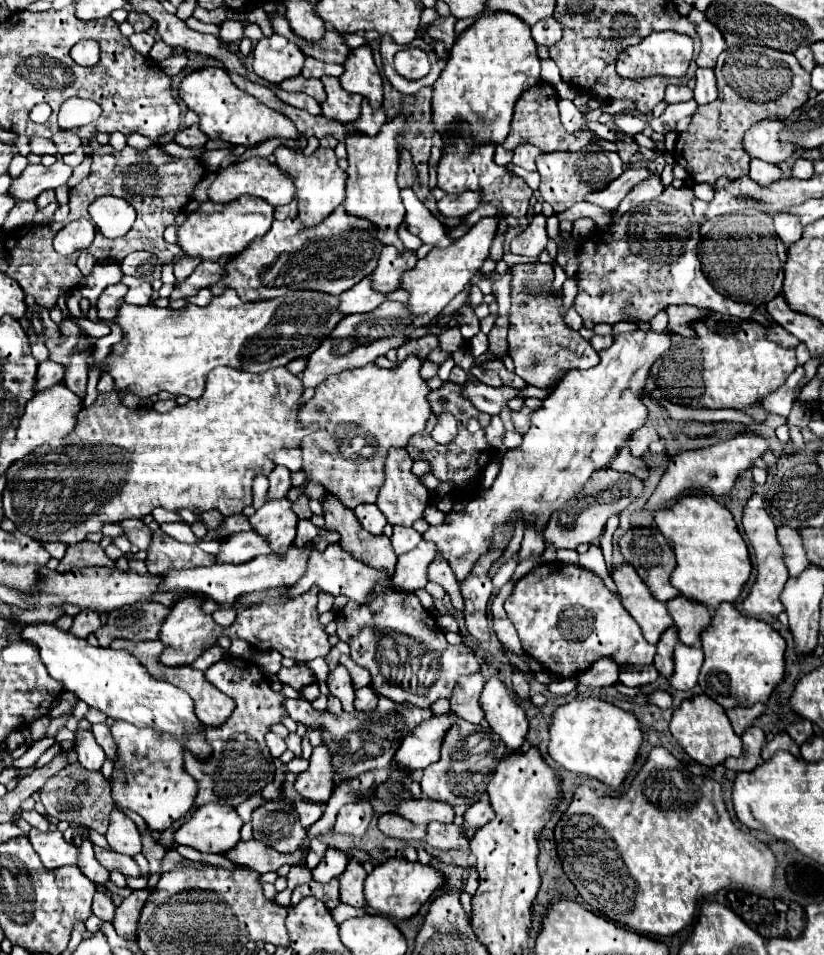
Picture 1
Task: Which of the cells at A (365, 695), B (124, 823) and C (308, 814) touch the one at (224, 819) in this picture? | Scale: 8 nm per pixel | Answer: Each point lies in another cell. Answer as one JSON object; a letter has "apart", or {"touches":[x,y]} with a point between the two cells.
{"A":"apart","B":"apart","C":"apart"}

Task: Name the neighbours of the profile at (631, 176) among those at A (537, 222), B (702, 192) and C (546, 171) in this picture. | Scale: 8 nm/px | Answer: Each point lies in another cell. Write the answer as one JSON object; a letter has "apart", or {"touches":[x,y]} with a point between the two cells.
{"A":"apart","B":"apart","C":{"touches":[606,185]}}

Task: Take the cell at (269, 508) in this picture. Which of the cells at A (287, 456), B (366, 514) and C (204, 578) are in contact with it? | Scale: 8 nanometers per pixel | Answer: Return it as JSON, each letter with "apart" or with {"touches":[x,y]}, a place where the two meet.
{"A":"apart","B":"apart","C":{"touches":[284,551]}}

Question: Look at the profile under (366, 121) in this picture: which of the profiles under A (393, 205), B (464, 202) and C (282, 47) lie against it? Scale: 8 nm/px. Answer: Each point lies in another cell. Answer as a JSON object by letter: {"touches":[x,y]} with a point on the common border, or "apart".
{"A":{"touches":[373,134]},"B":"apart","C":"apart"}

